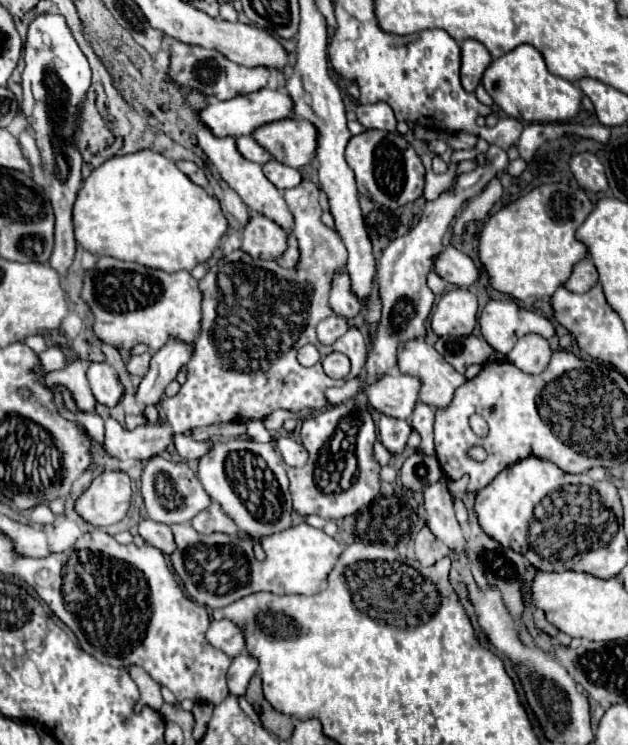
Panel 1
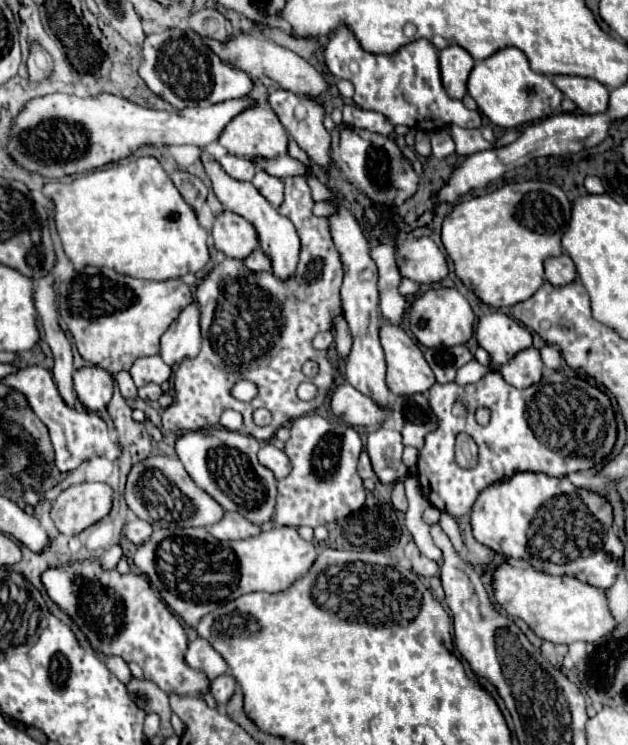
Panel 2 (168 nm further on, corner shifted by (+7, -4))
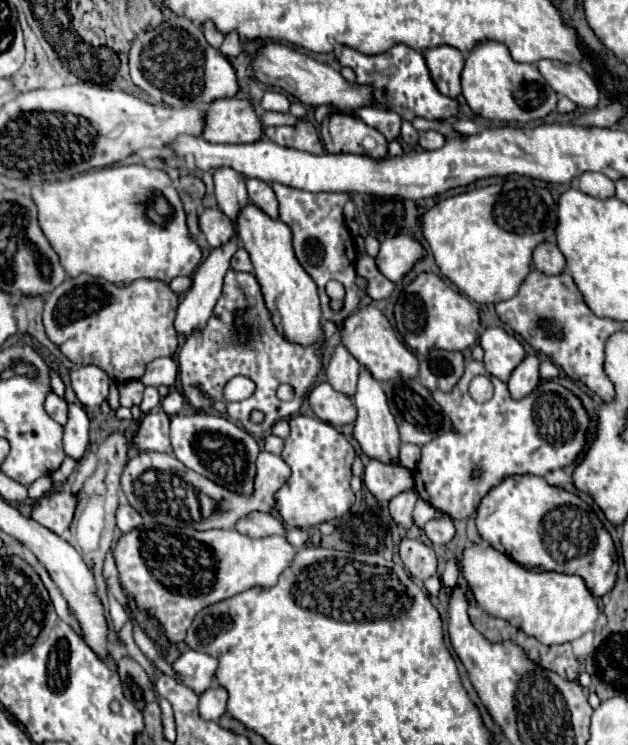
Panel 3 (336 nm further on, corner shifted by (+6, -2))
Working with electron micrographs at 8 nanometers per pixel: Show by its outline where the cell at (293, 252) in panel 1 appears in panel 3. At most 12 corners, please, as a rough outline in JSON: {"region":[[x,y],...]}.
{"region":[[240,247],[232,265],[234,271],[252,271],[248,253]]}

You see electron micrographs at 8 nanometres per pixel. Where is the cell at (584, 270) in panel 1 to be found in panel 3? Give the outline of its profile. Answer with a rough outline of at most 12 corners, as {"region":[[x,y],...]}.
{"region":[[554,239],[542,241],[532,263],[542,273],[560,273],[566,259]]}

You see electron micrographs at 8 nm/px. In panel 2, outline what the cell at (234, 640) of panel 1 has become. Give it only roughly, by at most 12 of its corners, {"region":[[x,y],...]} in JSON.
{"region":[[207,639],[189,643],[185,661],[209,679],[229,671]]}

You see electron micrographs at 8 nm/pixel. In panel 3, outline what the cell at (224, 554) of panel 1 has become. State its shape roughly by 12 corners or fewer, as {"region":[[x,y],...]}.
{"region":[[140,525],[118,539],[124,593],[180,643],[196,613],[272,587],[282,535]]}

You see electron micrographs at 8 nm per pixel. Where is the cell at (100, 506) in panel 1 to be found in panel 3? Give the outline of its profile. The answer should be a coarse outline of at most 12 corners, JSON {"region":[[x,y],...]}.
{"region":[[56,491],[36,501],[30,517],[62,535],[76,495]]}

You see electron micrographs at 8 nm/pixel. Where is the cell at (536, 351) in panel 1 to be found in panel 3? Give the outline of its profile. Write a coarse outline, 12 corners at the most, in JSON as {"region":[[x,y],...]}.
{"region":[[528,355],[510,375],[512,399],[524,399],[540,383],[540,361]]}

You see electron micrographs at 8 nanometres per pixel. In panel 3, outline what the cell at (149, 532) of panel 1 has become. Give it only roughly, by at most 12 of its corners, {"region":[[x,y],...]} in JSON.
{"region":[[128,503],[116,509],[116,525],[122,533],[142,523],[140,513]]}

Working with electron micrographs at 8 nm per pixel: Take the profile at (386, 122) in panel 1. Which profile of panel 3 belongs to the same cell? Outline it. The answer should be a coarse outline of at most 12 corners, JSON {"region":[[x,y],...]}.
{"region":[[380,105],[354,111],[388,141],[400,135],[402,117]]}

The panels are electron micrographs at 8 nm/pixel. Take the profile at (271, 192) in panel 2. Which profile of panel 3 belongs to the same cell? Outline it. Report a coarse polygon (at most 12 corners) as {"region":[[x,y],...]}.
{"region":[[246,179],[252,205],[278,219],[278,201],[268,183]]}

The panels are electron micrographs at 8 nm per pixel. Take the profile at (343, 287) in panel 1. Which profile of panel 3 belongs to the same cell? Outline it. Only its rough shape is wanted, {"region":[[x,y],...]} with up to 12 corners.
{"region":[[342,347],[326,369],[328,383],[356,395],[358,361]]}

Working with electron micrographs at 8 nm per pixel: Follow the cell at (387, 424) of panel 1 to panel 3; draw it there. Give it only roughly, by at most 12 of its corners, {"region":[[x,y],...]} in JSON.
{"region":[[370,461],[364,487],[390,501],[412,489],[412,471]]}

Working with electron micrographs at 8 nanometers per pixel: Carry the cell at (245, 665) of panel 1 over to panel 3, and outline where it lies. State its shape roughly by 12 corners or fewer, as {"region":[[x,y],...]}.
{"region":[[212,685],[200,695],[198,711],[204,721],[226,713],[228,693]]}

